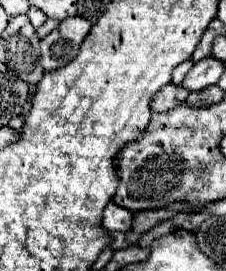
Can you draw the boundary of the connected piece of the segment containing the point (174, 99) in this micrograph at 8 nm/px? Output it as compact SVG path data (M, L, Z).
M166 84L152 100L152 112L168 112L170 108L178 106L180 102L184 102L188 98L188 90L184 86L176 86L176 84Z

